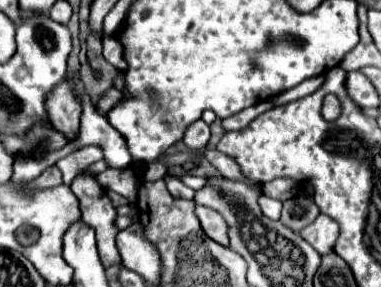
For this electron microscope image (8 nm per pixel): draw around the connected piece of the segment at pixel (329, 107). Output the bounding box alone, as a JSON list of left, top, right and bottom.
[322,95,342,121]

